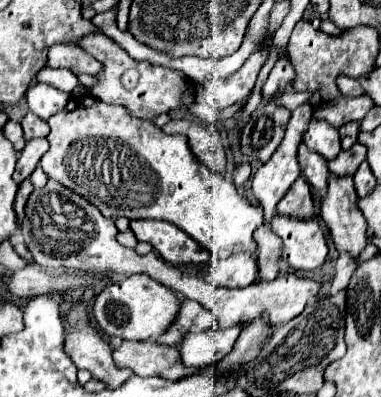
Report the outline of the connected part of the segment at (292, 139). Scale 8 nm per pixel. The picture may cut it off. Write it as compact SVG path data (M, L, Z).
M300 105L298 109L292 111L292 117L286 125L286 135L282 139L282 143L278 145L276 153L270 157L270 161L266 161L254 175L252 179L252 191L256 195L256 199L260 201L260 205L264 207L264 217L274 217L276 215L276 203L280 201L280 197L284 197L284 193L290 189L290 185L298 179L300 175L300 165L296 159L296 151L298 145L302 143L302 135L308 129L310 123L310 115L312 115L312 107L310 105Z

